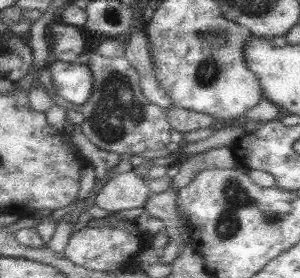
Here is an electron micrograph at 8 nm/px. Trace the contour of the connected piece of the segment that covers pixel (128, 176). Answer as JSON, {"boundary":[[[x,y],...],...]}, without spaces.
{"boundary":[[[131,171],[112,176],[98,190],[94,197],[94,204],[104,211],[122,211],[143,207],[151,196],[149,187]]]}

